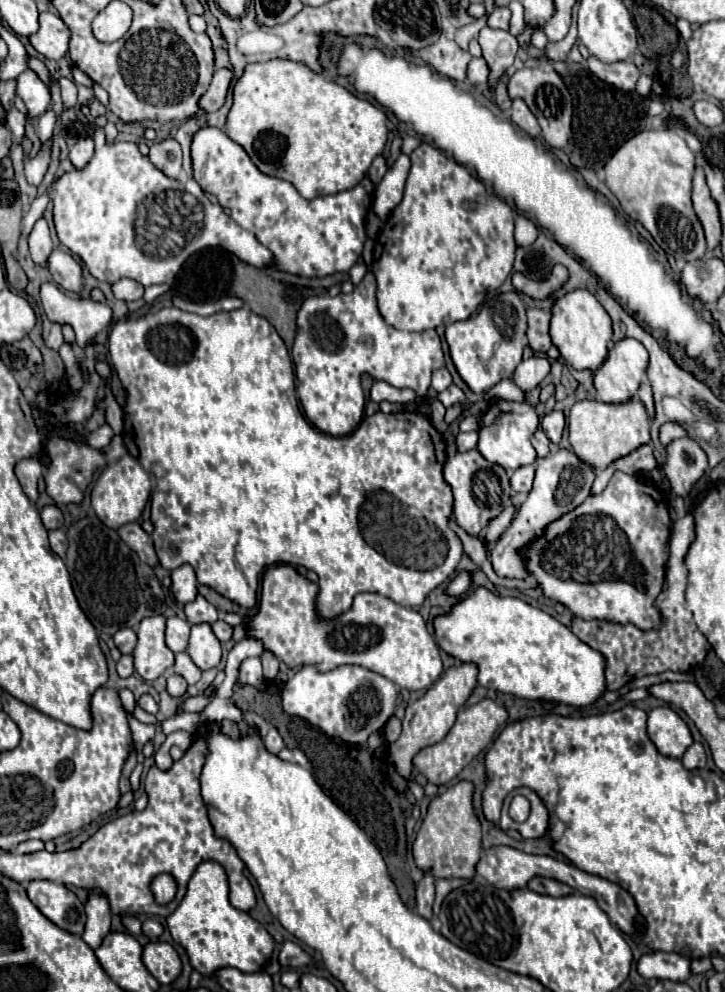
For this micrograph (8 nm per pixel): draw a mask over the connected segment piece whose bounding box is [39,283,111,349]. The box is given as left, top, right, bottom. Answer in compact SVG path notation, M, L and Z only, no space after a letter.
M53 283L41 285L41 305L51 323L71 325L81 349L95 343L95 337L111 323L111 309L91 299L71 299Z

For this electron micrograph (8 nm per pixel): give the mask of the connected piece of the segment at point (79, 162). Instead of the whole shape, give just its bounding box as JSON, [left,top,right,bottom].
[69,137,93,169]

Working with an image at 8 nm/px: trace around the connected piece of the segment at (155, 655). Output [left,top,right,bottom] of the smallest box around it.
[133,615,173,681]

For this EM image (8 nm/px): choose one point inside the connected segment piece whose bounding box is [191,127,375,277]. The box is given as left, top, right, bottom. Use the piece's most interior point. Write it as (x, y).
(317, 237)

